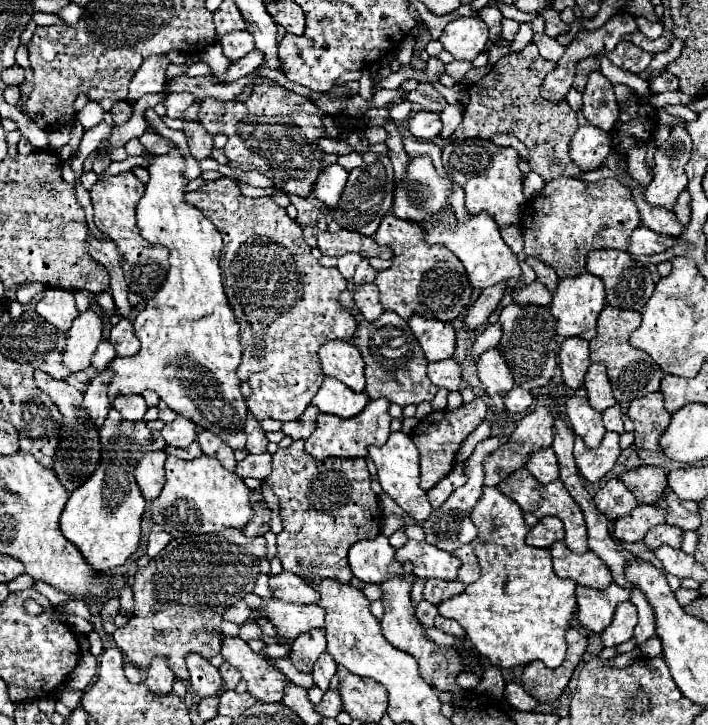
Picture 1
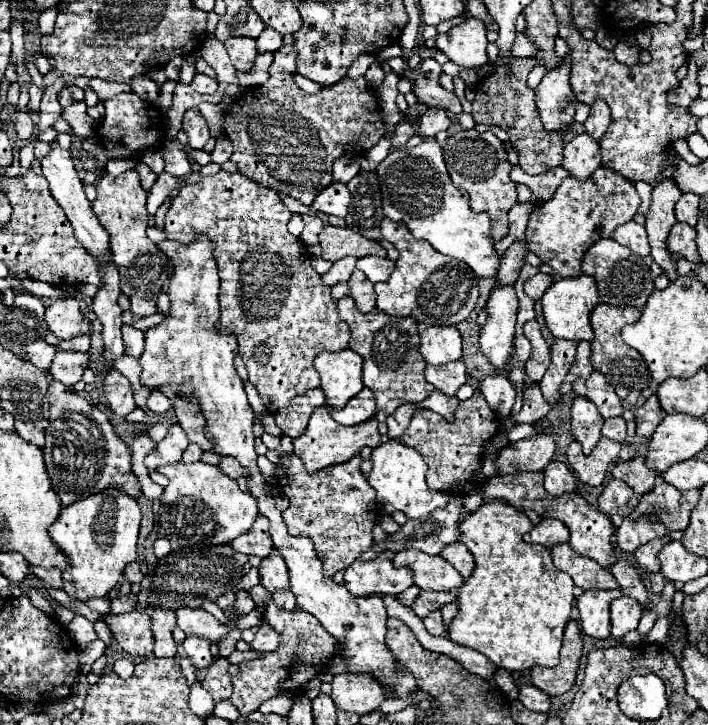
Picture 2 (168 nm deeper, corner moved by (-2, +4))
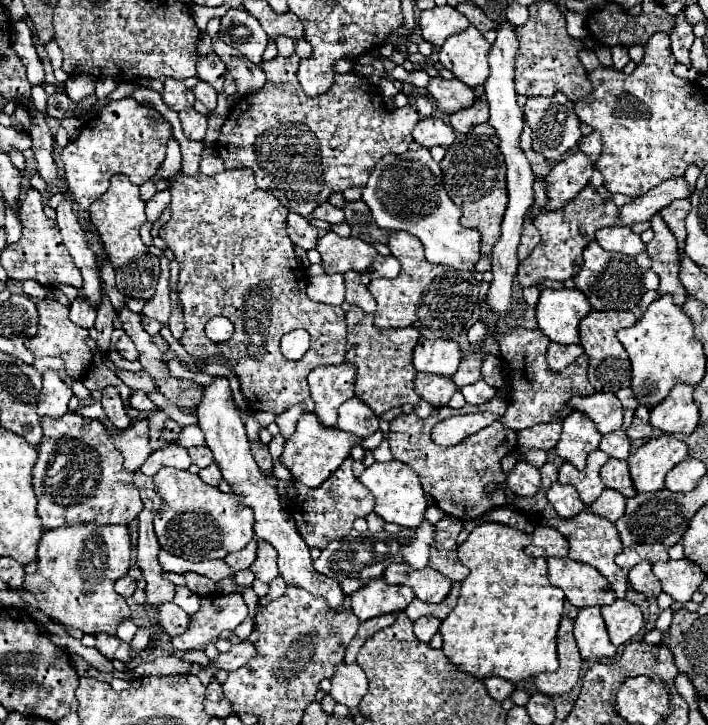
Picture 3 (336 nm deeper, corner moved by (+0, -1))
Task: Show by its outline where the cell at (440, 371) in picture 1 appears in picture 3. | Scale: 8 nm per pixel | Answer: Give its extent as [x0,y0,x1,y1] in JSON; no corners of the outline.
[415,372,457,408]

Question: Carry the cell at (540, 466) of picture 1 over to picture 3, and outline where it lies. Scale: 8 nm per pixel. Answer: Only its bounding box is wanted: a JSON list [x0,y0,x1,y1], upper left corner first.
[547,482,585,518]

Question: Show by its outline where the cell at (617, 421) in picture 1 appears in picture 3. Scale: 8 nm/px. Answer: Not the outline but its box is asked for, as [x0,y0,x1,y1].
[599,430,631,460]

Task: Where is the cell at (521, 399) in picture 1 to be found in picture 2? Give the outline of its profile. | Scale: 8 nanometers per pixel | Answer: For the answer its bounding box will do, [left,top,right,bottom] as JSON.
[479,375,517,419]

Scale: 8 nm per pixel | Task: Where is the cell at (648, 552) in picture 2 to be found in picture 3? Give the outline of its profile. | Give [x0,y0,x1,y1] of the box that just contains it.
[629,562,661,598]

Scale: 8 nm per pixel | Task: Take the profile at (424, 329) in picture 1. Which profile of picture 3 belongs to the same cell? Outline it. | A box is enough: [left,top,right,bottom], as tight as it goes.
[413,338,461,376]

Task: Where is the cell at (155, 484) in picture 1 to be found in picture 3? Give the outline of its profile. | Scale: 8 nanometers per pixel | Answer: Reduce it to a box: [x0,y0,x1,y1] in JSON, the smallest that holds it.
[109,420,151,470]

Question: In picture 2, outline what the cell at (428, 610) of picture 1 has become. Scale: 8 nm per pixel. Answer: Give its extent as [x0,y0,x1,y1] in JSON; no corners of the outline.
[413,590,457,619]

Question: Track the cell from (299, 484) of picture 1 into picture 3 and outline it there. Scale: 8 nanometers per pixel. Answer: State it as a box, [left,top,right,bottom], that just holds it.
[287,458,373,550]

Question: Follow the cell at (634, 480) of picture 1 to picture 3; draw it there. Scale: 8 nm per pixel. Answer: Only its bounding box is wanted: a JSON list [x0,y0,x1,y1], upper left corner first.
[601,460,635,498]

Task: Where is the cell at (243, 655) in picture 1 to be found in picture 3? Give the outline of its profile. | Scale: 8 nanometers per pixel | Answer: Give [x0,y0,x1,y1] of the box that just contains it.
[157,602,189,636]

